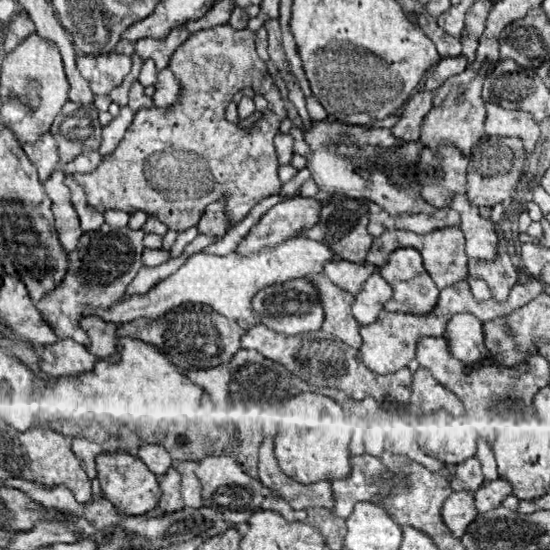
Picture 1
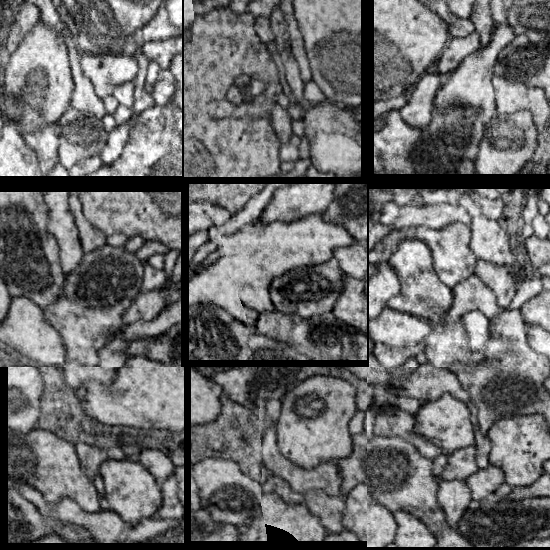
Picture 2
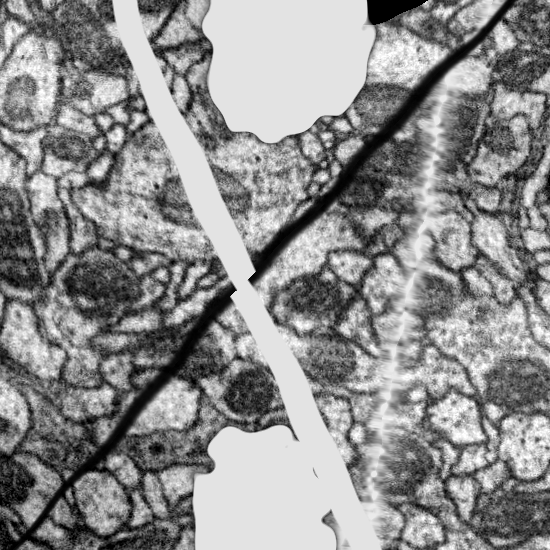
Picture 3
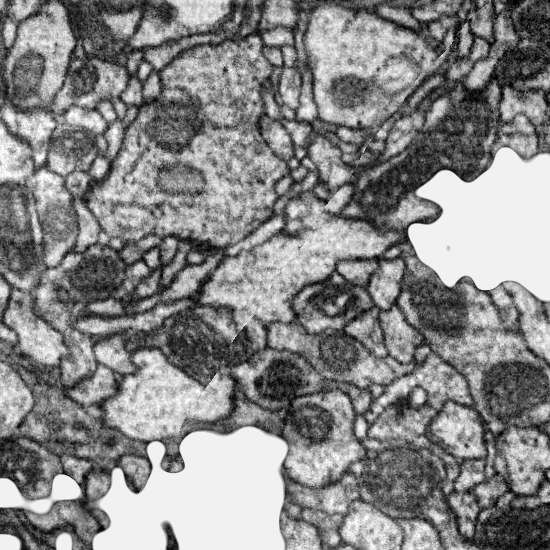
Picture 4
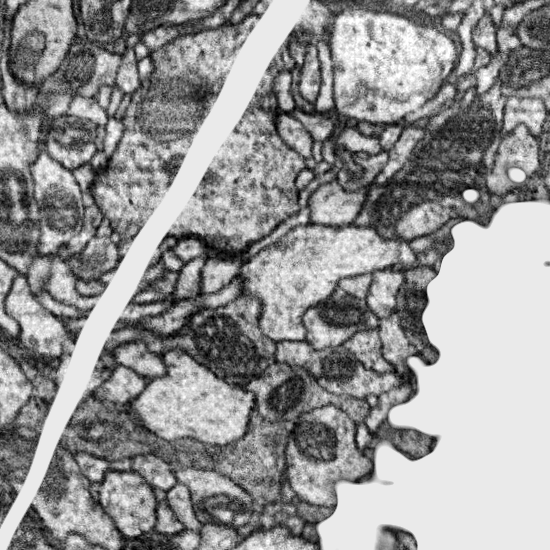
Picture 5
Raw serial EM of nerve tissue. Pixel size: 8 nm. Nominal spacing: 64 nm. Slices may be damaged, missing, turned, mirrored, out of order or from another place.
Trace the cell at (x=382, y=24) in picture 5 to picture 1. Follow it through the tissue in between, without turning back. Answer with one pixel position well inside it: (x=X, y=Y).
(x=363, y=57)

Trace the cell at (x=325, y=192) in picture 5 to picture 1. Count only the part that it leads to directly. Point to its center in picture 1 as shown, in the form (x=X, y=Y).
(x=285, y=220)

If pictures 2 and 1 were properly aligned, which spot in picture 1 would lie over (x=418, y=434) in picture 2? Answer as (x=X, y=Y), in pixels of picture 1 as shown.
(x=425, y=446)

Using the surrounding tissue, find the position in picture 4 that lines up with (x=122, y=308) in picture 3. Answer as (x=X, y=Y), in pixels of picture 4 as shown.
(x=115, y=291)

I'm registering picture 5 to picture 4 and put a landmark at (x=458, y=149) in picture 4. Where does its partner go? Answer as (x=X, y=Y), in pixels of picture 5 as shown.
(x=460, y=163)

